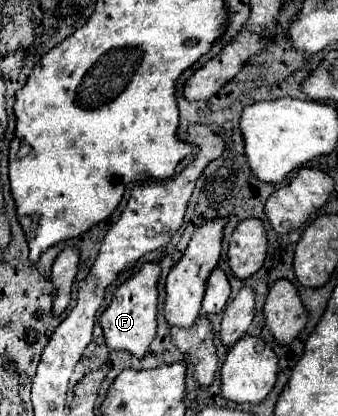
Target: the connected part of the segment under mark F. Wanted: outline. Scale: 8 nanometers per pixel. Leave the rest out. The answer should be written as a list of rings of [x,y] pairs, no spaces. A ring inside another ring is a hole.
[[[157,262],[145,264],[133,278],[125,280],[121,286],[115,288],[111,304],[105,308],[105,312],[99,318],[99,324],[103,328],[105,342],[111,350],[127,350],[137,358],[143,358],[149,350],[149,344],[155,338],[157,328],[157,280],[159,280],[161,268]]]

